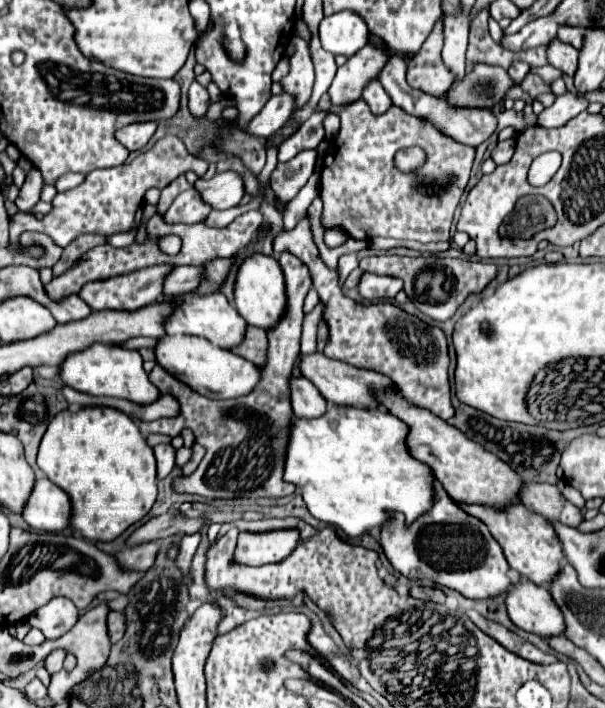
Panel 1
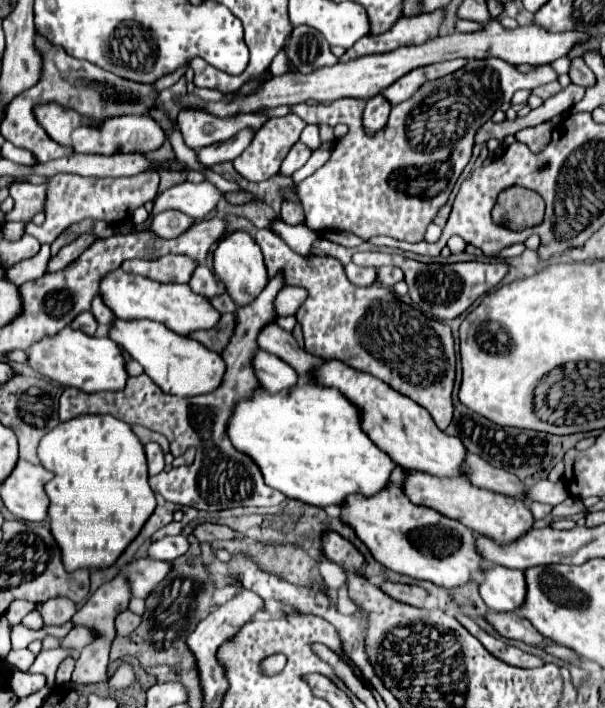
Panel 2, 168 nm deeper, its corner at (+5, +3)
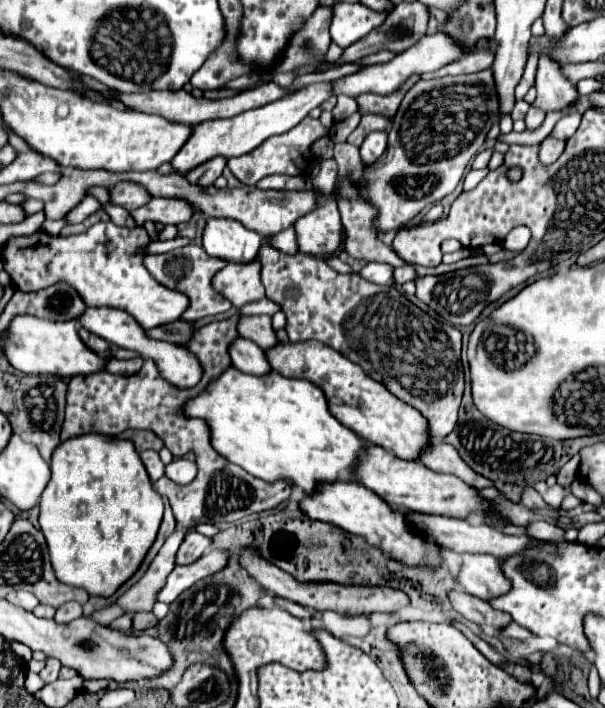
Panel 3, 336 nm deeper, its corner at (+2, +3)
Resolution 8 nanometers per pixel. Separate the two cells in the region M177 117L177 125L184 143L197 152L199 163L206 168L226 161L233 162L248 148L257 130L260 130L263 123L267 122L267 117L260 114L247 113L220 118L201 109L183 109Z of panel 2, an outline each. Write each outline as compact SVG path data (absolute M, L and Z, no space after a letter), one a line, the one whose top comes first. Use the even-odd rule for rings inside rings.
M183 109L177 117L184 143L196 152L212 143L234 138L238 131L245 128L260 130L263 123L267 122L267 117L260 114L247 113L220 118L201 109Z
M252 127L240 130L234 135L234 138L202 147L202 149L197 151L197 159L199 160L199 163L206 168L211 168L214 164L226 161L233 162L236 157L239 157L239 155L248 148L248 145L250 145L250 142L252 142L256 133L257 130L253 130Z

